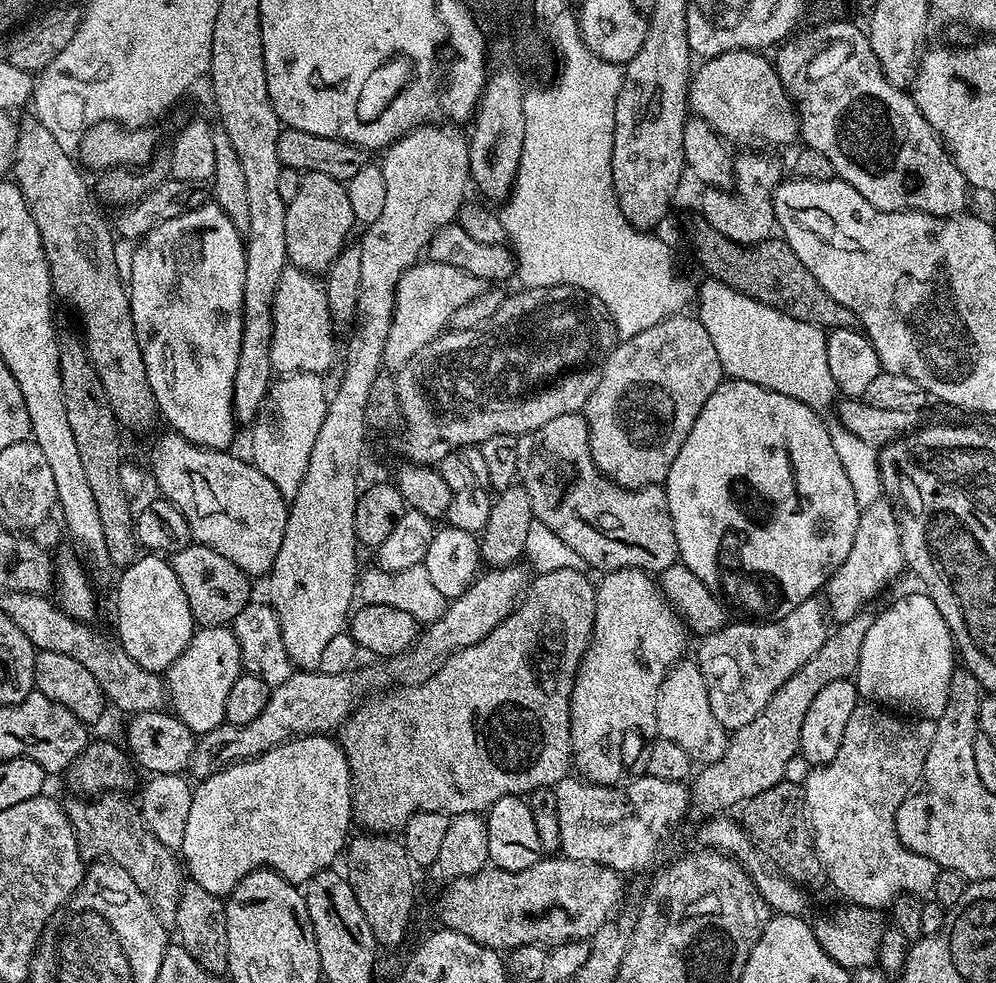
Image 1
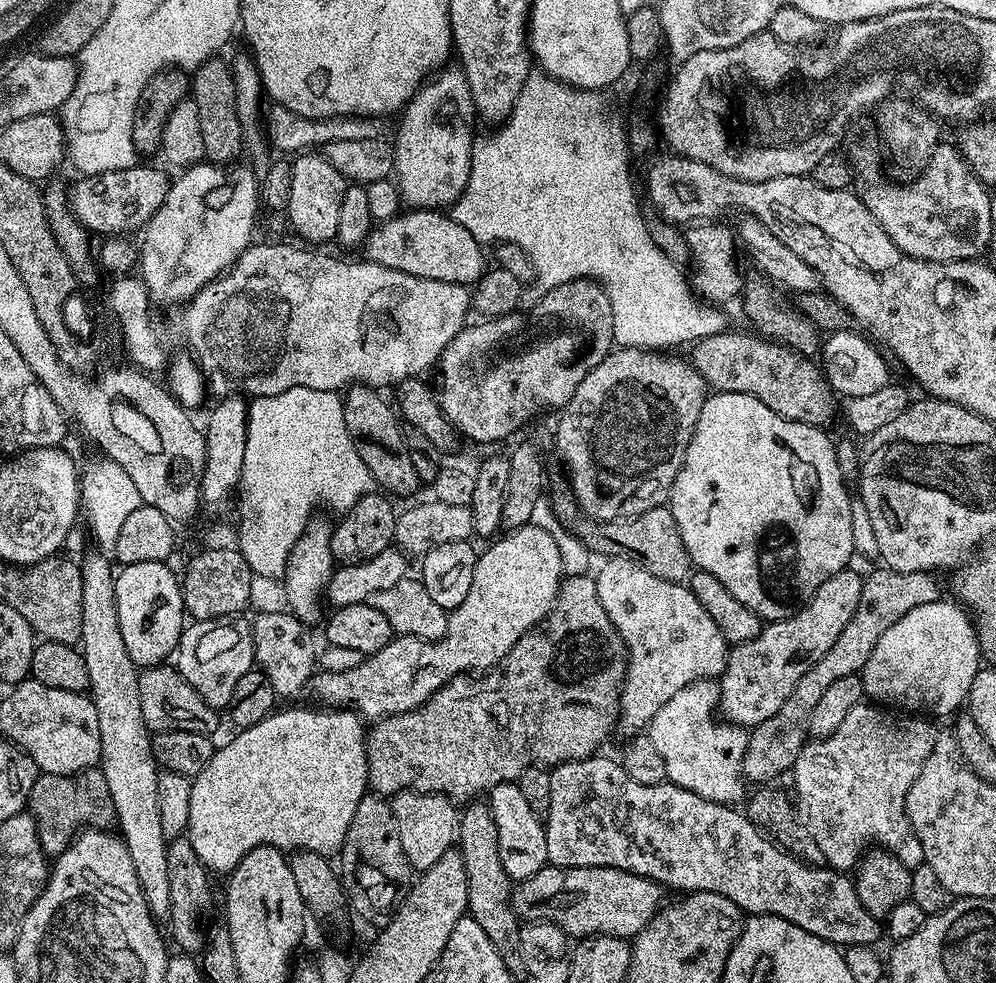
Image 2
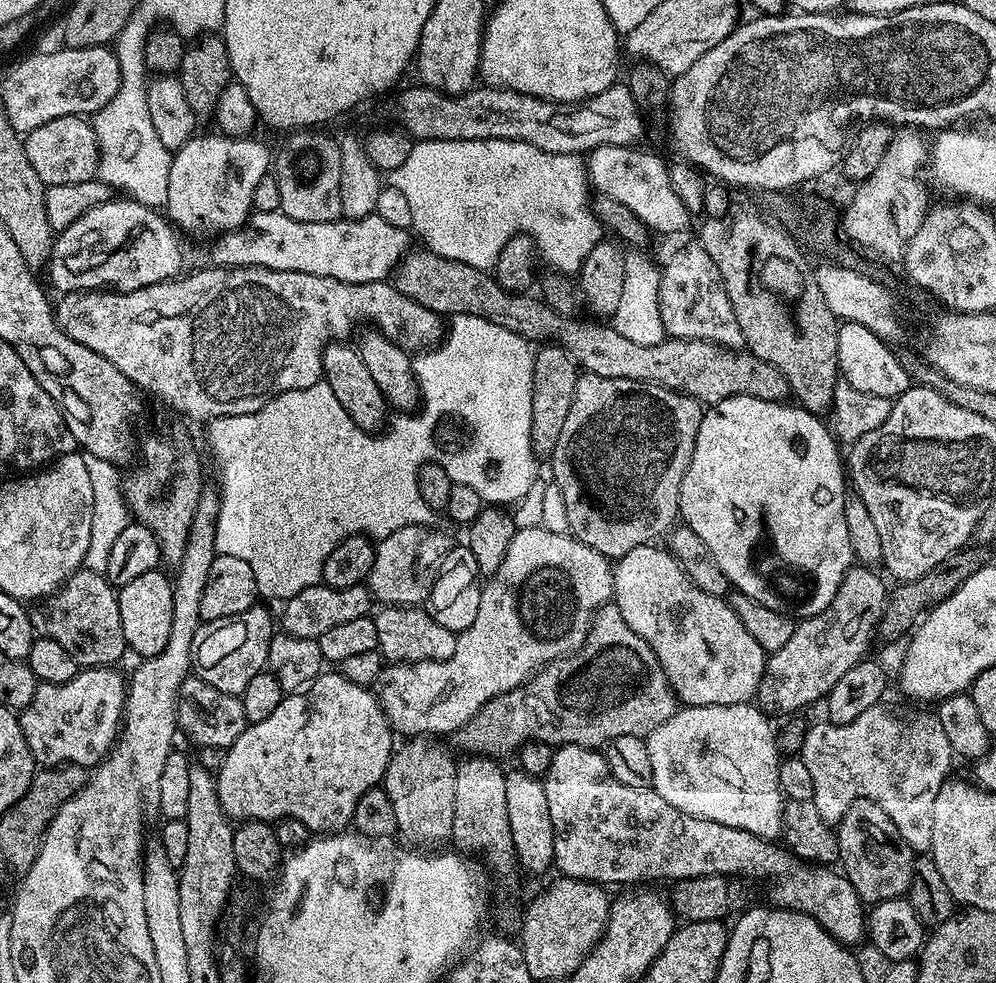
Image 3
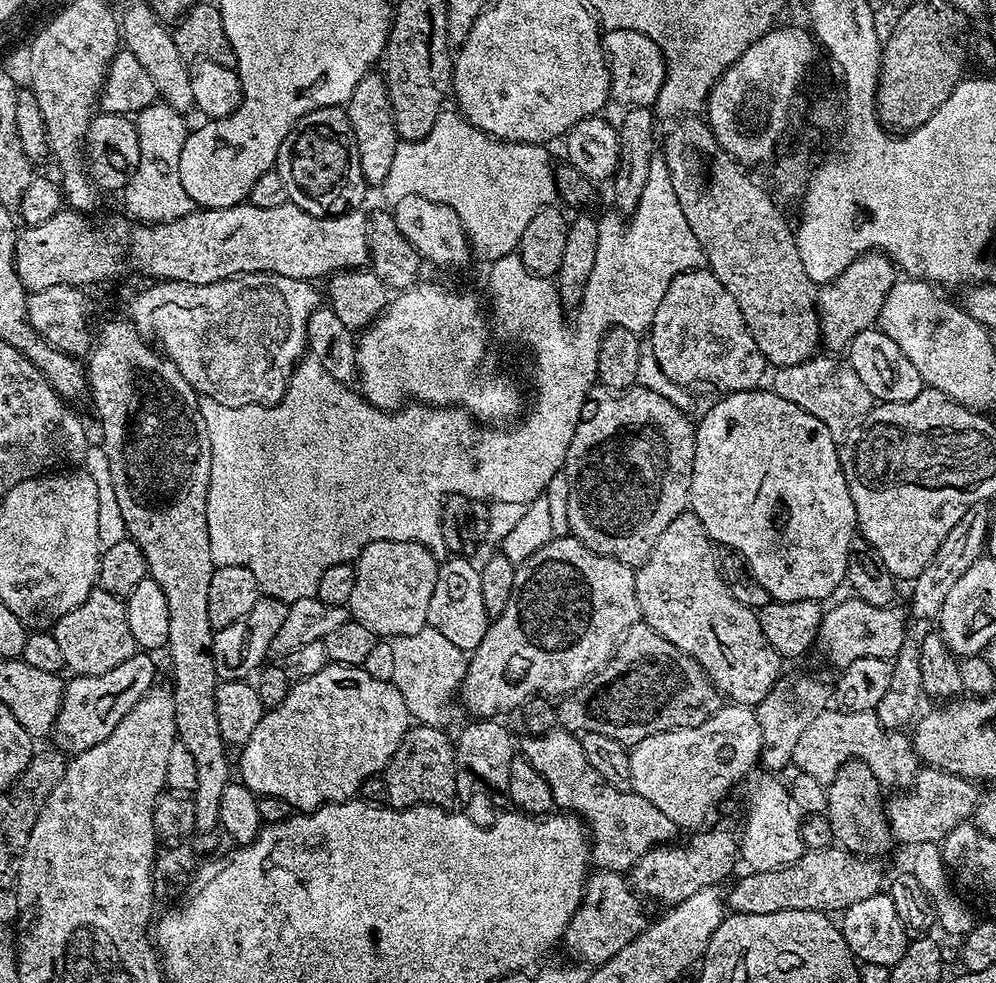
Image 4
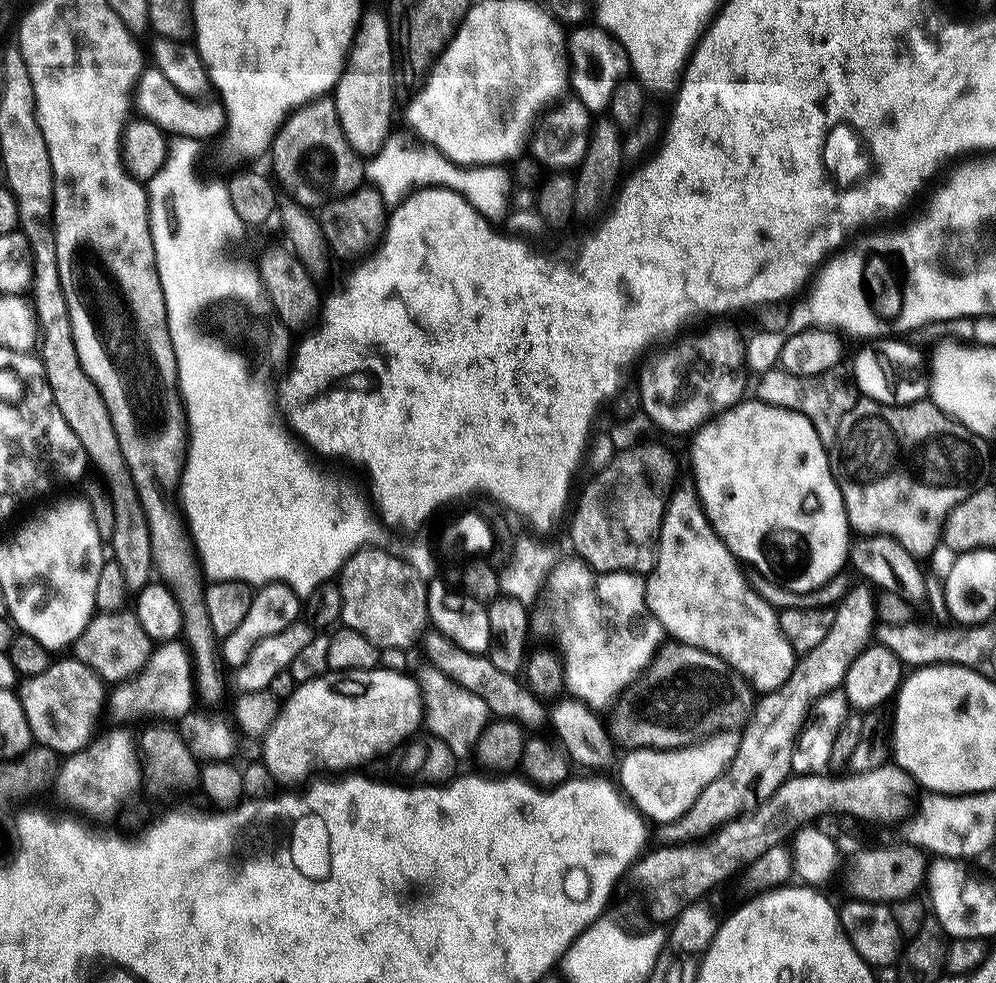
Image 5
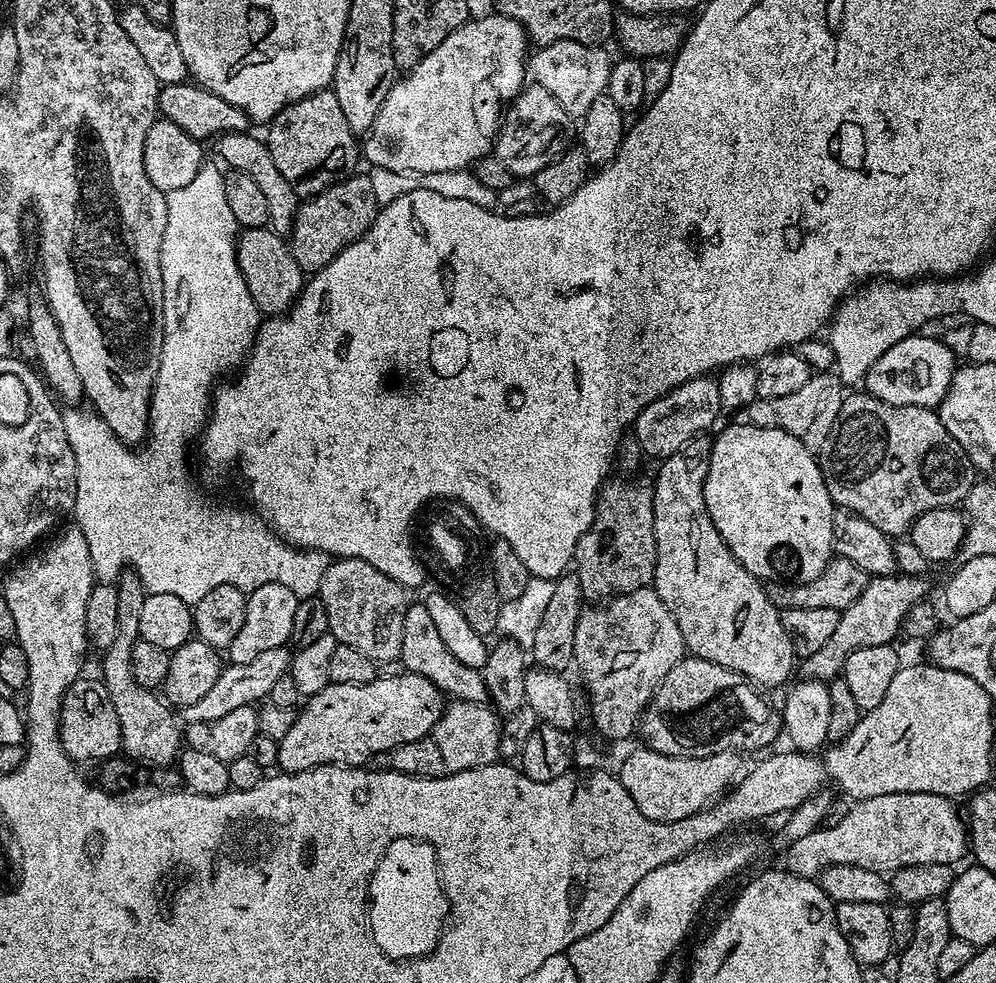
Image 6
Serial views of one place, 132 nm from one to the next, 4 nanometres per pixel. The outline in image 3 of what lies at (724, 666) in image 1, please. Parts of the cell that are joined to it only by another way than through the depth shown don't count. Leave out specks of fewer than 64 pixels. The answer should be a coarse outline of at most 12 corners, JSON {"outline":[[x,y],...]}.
{"outline":[[849,568],[765,659],[765,713],[823,701],[869,655],[885,577]]}

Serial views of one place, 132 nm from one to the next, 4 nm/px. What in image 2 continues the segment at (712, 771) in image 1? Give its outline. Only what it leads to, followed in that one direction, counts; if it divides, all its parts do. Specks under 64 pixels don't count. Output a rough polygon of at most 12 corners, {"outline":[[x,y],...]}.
{"outline":[[931,572],[864,576],[838,642],[774,718],[751,729],[746,776],[795,769],[812,711],[859,673],[885,630],[941,599]]}

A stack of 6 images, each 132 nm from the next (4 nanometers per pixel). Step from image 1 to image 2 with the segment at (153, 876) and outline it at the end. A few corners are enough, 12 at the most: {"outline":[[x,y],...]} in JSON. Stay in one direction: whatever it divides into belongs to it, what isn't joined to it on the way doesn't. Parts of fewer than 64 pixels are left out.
{"outline":[[99,767],[37,775],[27,811],[48,858],[116,824]]}

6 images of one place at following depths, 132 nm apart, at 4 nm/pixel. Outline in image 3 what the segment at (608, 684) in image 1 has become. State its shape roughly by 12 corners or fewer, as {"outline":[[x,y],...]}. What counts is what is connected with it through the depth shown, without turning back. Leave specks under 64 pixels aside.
{"outline":[[655,543],[612,569],[681,705],[749,703],[764,647]]}

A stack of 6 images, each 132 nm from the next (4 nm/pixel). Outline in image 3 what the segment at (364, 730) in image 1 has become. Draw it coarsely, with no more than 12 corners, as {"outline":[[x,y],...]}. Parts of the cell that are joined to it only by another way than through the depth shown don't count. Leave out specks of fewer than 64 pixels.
{"outline":[[603,604],[577,652],[454,733],[603,749],[677,712],[651,644]]}

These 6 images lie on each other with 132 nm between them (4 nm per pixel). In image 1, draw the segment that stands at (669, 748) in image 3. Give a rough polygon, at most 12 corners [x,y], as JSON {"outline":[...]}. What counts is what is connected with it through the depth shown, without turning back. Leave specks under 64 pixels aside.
{"outline":[[691,659],[662,682],[656,731],[712,764],[729,733]]}

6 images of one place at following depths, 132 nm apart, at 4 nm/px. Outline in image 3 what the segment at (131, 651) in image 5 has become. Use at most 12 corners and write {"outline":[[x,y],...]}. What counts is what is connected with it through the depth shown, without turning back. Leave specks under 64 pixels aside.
{"outline":[[81,567],[33,603],[36,635],[81,669],[126,653],[120,597]]}

